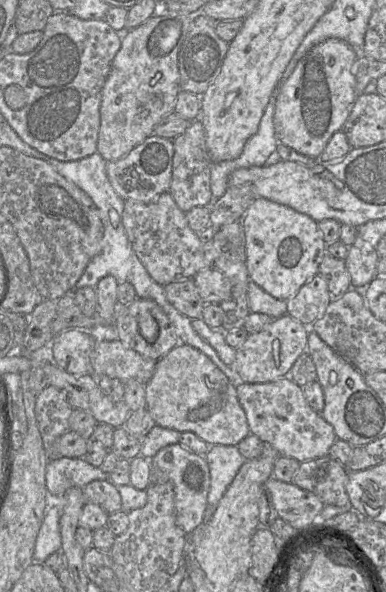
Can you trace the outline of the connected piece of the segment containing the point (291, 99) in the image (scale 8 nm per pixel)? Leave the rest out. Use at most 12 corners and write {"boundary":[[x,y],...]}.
{"boundary":[[329,38],[276,98],[279,143],[320,160],[358,96],[361,50]]}

